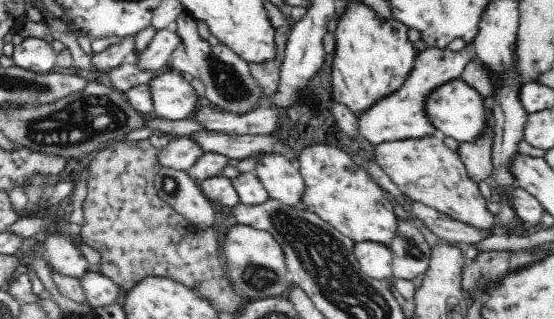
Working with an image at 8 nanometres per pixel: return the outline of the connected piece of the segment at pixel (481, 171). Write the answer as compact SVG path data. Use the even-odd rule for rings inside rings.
M491 126L487 127L487 132L475 144L463 144L459 142L457 153L462 157L466 165L467 172L480 183L485 181L492 174L491 163Z

